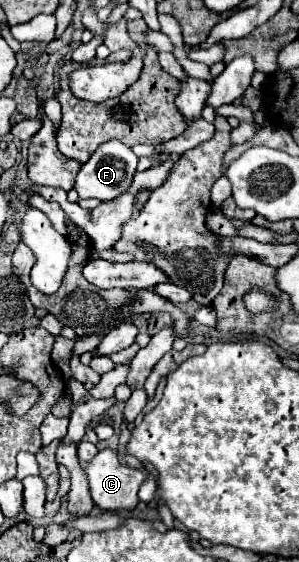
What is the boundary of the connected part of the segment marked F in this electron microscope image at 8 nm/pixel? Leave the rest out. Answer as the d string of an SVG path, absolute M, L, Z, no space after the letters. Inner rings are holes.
M107 141L91 155L91 159L87 163L83 163L83 167L79 169L77 179L75 179L75 189L81 195L81 199L95 197L99 201L111 201L113 197L127 191L135 169L137 169L135 153L119 141Z

